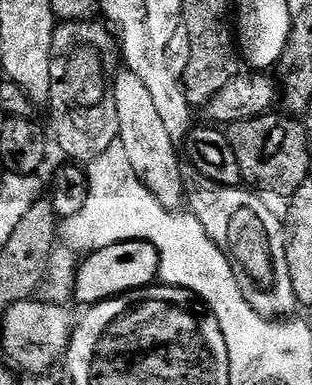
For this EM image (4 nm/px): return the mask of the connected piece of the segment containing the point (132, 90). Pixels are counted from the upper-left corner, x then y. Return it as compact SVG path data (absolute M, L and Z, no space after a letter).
M123 68L113 78L113 93L117 104L117 120L119 121L118 142L125 148L125 156L129 156L129 164L137 172L137 176L170 210L178 211L185 202L185 179L183 166L179 162L177 144L165 129L161 115L153 104L153 96L149 96L149 88L137 80L132 70Z

